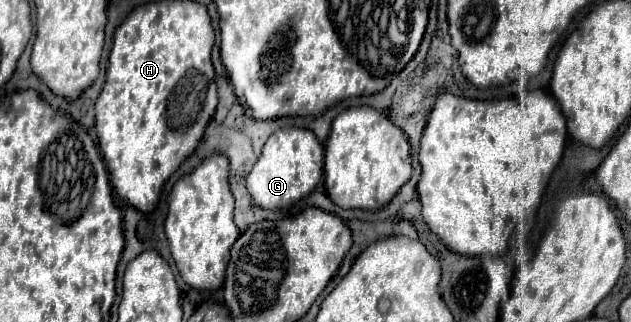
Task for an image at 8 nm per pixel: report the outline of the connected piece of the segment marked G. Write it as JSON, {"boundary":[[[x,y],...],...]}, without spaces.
{"boundary":[[[286,127],[268,137],[260,159],[252,167],[246,187],[252,195],[254,205],[264,209],[284,209],[294,201],[306,197],[322,179],[324,167],[324,147],[316,135],[308,129]]]}

